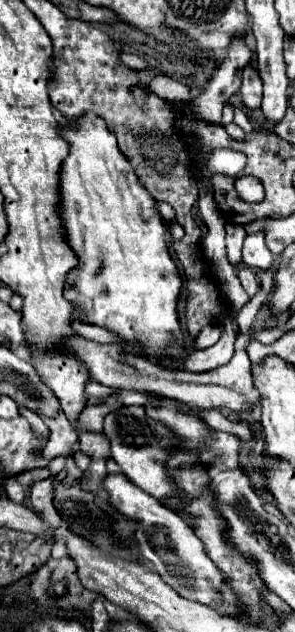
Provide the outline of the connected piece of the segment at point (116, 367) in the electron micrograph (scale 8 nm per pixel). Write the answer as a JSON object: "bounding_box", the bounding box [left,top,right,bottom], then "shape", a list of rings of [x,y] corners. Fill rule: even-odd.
{"bounding_box":[63,264,275,412],"shape":[[[275,264],[261,276],[261,292],[249,300],[239,312],[237,312],[237,324],[239,324],[239,336],[235,342],[235,356],[231,358],[229,364],[219,366],[211,372],[201,372],[201,374],[191,374],[191,372],[183,372],[183,370],[167,370],[155,362],[151,362],[145,356],[133,356],[131,352],[125,352],[121,346],[115,344],[97,344],[93,340],[85,340],[85,338],[69,338],[65,342],[63,352],[73,354],[75,358],[79,358],[91,374],[91,380],[111,386],[111,388],[121,388],[121,390],[135,390],[135,392],[145,392],[145,394],[157,394],[163,398],[171,398],[195,408],[229,408],[235,412],[245,412],[245,410],[253,410],[259,402],[261,396],[253,384],[253,374],[251,374],[251,362],[249,356],[245,352],[247,342],[251,340],[251,326],[255,316],[259,314],[259,310],[263,306],[269,304],[269,296],[273,292],[273,278],[275,278]]]}

